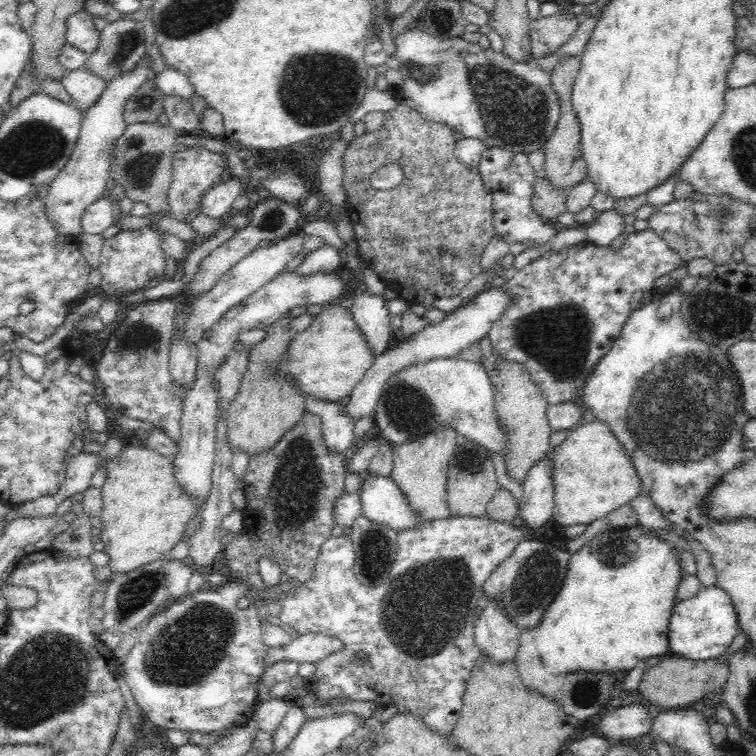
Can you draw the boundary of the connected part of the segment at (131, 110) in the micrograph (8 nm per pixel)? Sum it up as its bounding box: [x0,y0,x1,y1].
[124,78,165,125]

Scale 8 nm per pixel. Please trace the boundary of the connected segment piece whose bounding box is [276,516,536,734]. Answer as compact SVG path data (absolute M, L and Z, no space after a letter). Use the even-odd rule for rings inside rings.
M487 516L424 521L418 528L398 535L397 558L389 572L389 588L380 588L380 598L378 588L362 585L354 574L352 536L343 533L326 539L320 548L314 578L277 597L282 612L276 621L292 633L322 633L342 642L340 650L314 663L314 672L305 680L307 693L316 694L322 705L336 696L348 696L351 701L372 700L383 708L393 706L396 711L415 714L440 734L451 734L463 707L467 678L482 656L474 629L484 584L495 566L508 559L520 542L534 535L536 533L530 533L524 526L517 527ZM359 653L366 655L362 664L356 661Z

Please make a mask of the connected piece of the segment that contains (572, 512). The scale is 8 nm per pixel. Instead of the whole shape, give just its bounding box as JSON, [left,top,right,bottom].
[552,420,642,527]

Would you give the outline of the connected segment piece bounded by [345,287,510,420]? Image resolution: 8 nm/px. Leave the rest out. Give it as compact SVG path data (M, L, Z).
M486 287L485 290L480 291L475 297L470 298L467 302L464 302L457 309L450 312L444 322L427 325L424 330L420 330L420 332L412 335L409 339L400 342L396 348L388 348L381 355L376 355L372 366L349 394L350 401L345 405L345 410L356 420L362 418L362 416L372 415L380 400L382 387L394 373L406 367L437 358L456 358L464 348L470 347L472 343L478 342L481 338L487 336L492 324L500 318L500 314L506 310L508 304L510 304L510 295L508 293L500 288Z

